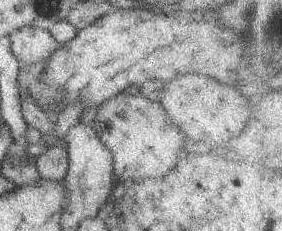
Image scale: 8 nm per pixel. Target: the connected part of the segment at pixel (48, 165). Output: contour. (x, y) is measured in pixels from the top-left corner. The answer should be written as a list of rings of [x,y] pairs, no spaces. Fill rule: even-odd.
[[[59,145],[37,150],[34,161],[41,180],[61,182],[68,171],[66,149]]]

